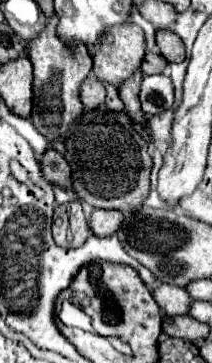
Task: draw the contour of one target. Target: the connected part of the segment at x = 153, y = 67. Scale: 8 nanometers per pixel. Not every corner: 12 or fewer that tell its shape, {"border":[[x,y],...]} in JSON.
{"border":[[147,52],[141,64],[143,74],[163,74],[167,60]]}

